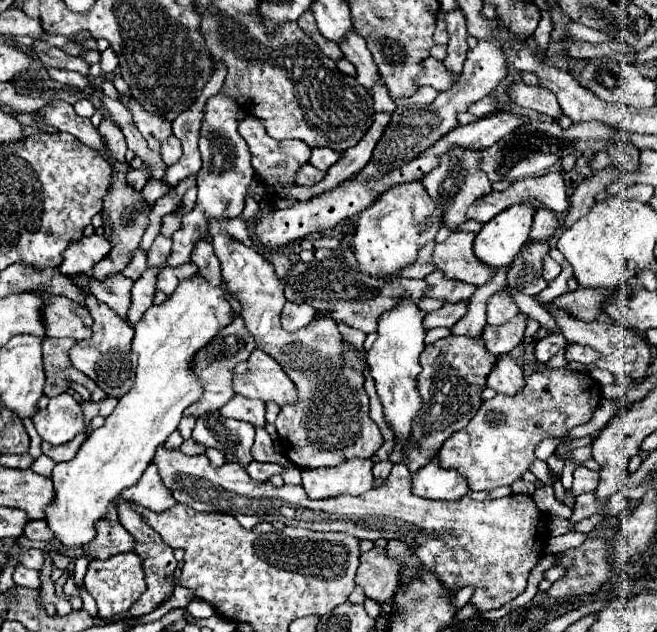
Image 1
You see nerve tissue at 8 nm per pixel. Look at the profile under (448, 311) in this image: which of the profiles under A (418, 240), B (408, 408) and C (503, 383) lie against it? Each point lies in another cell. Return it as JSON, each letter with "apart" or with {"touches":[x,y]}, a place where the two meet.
{"A":"apart","B":{"touches":[422,322]},"C":"apart"}

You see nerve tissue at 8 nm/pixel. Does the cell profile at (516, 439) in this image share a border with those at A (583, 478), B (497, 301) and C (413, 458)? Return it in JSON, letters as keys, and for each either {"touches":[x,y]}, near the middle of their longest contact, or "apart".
{"A":"apart","B":"apart","C":{"touches":[459,429]}}

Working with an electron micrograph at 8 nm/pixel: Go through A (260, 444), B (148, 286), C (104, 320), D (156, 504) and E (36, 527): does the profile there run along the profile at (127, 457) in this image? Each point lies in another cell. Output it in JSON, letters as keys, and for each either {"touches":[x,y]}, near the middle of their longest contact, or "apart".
{"A":"apart","B":{"touches":[143,315]},"C":{"touches":[136,364]},"D":{"touches":[137,481]},"E":{"touches":[49,528]}}

